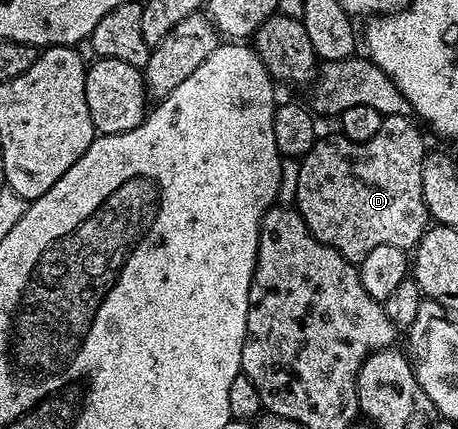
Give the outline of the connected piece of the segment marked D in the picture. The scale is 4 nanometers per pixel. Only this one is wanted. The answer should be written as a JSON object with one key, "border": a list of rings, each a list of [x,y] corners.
{"border":[[[386,115],[379,125],[379,133],[371,141],[356,143],[334,133],[330,139],[318,138],[316,145],[300,156],[295,210],[318,241],[335,249],[349,263],[360,265],[363,257],[378,245],[416,248],[430,226],[431,216],[423,197],[423,161],[427,148],[416,125],[409,115]]]}

